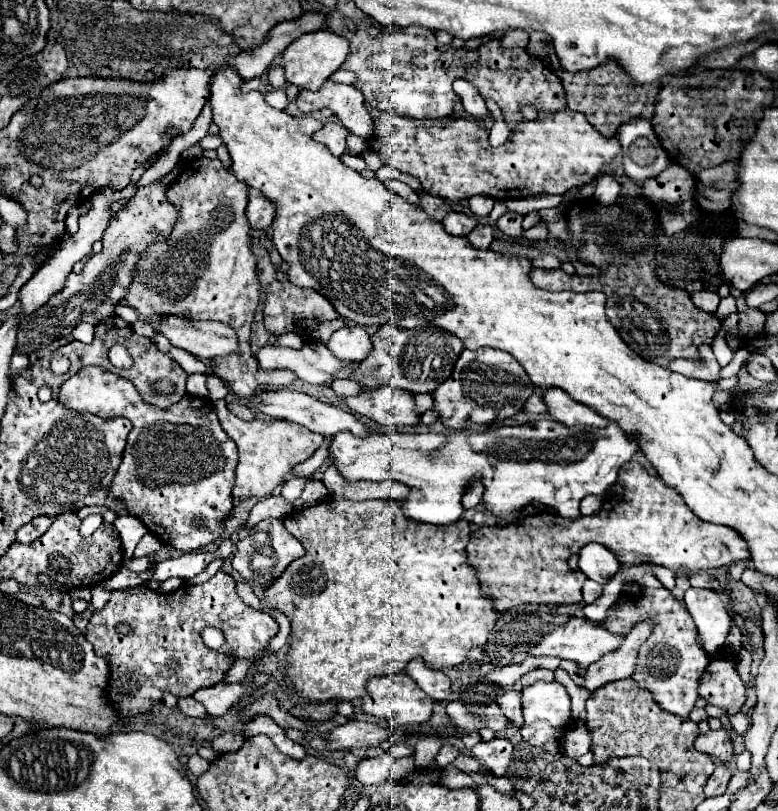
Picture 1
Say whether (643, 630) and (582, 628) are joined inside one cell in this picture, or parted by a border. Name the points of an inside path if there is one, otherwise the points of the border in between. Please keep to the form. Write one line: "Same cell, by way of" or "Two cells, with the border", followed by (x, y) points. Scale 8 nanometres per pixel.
Two cells, with the border (586, 669), (604, 655), (618, 649), (624, 642), (625, 636)

